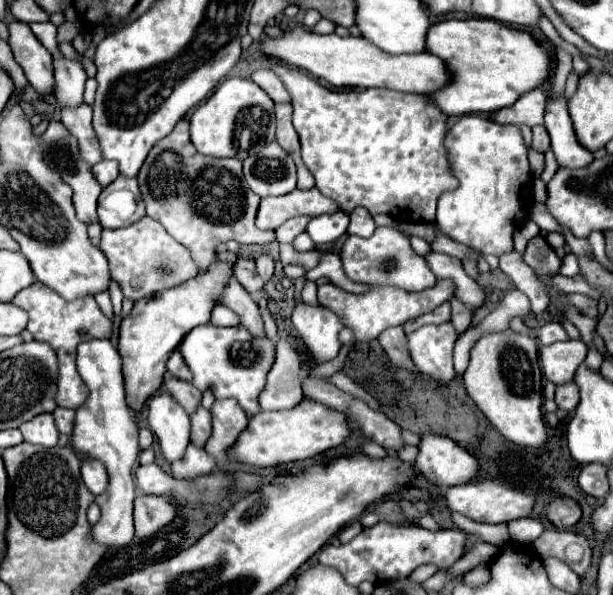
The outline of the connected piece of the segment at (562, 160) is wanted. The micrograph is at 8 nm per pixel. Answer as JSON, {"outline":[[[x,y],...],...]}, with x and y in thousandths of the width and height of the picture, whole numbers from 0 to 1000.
{"outline":[[[922,156],[905,166],[889,170],[889,217],[899,230],[899,250],[912,277],[922,281],[954,281],[967,271],[967,257],[951,250],[938,230],[931,197],[925,187]]]}

